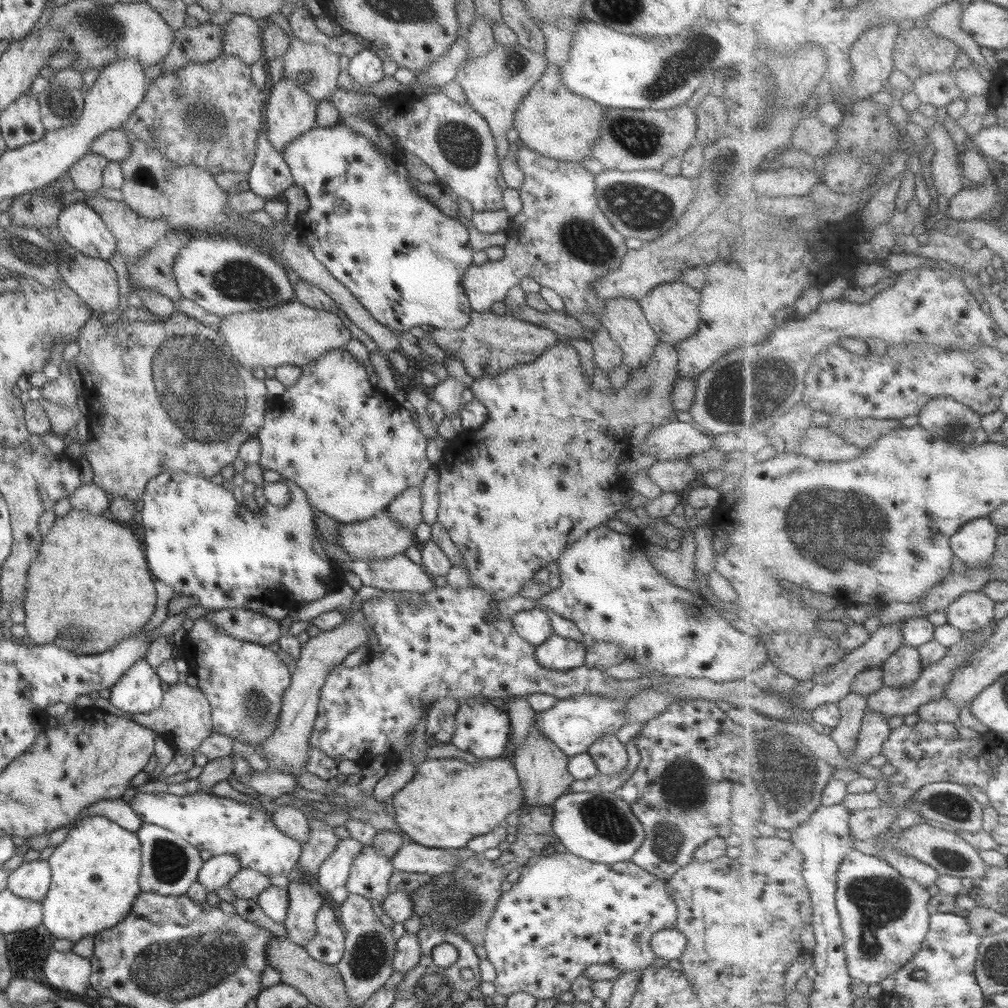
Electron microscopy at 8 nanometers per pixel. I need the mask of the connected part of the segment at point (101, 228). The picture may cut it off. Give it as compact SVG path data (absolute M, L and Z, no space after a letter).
M82 201L63 207L56 226L61 238L85 256L108 261L117 252L113 232L103 218Z

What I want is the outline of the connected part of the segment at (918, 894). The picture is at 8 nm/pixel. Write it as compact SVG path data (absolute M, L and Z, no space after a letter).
M854 849L843 862L839 874L838 906L847 936L847 957L851 975L868 985L880 985L906 966L923 949L931 932L931 902L928 888L902 874L886 858Z

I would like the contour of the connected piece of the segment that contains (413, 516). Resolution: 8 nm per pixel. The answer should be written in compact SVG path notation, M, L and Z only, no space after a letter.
M414 486L404 490L388 506L389 517L397 522L398 526L414 531L423 521L420 511L422 499L420 499L421 486Z

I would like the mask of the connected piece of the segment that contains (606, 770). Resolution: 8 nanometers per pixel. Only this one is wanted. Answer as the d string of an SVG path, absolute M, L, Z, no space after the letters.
M610 733L610 735L593 743L587 752L594 759L599 772L606 776L622 773L628 764L625 745L618 740L614 733Z

